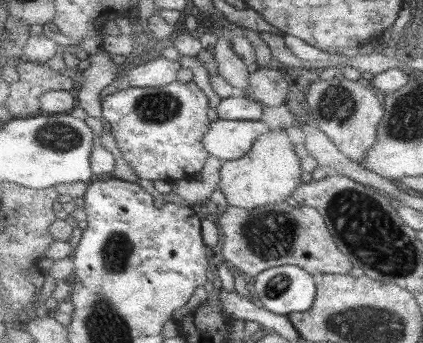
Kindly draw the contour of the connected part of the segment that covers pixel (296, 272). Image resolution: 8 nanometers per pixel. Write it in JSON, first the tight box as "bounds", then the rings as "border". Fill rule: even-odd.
{"bounds":[254,264,319,316],"border":[[[285,264],[262,271],[254,290],[264,309],[288,316],[310,311],[319,289],[315,275],[307,269]]]}

